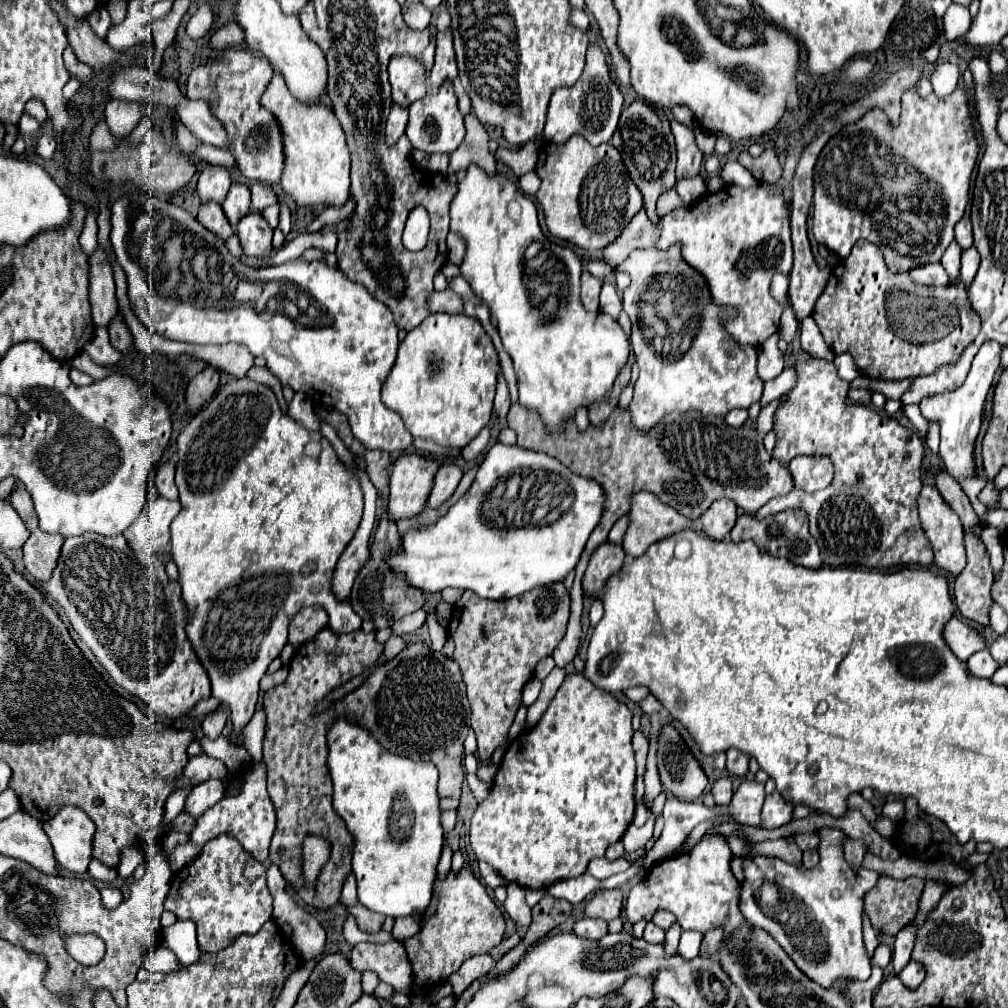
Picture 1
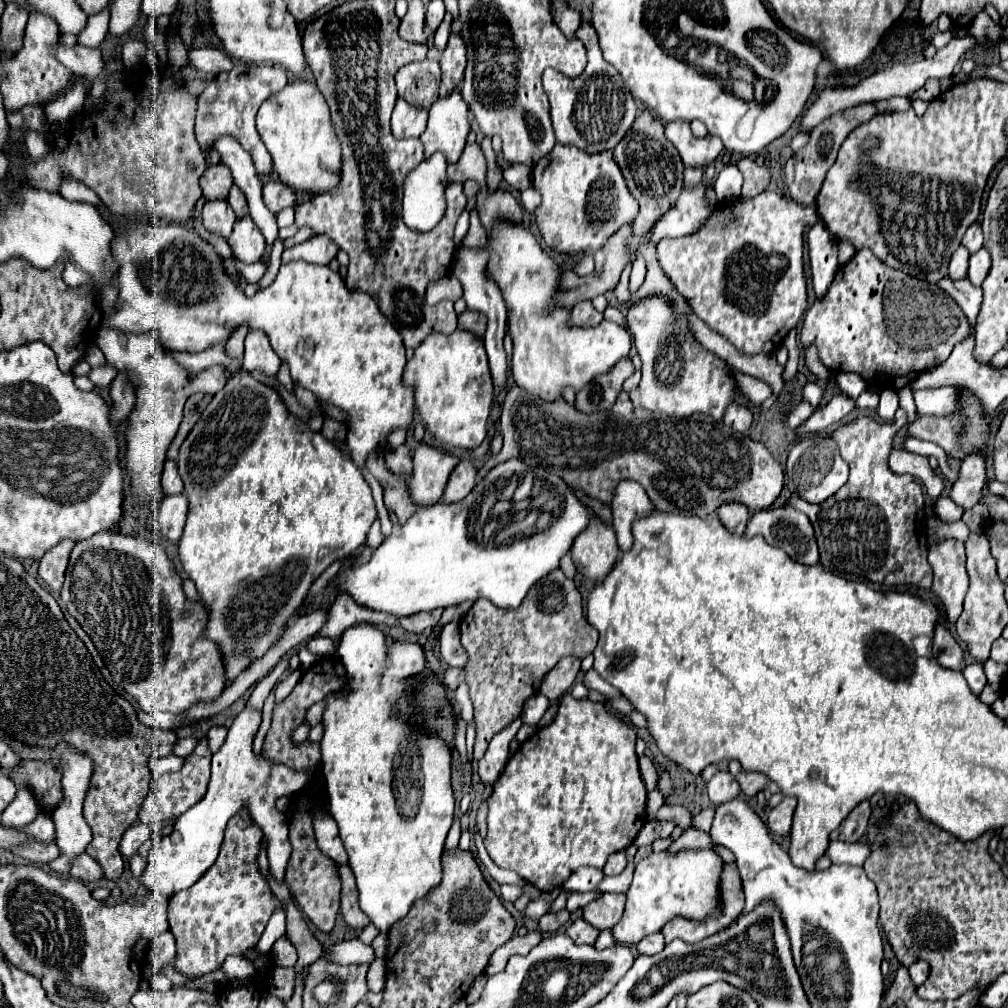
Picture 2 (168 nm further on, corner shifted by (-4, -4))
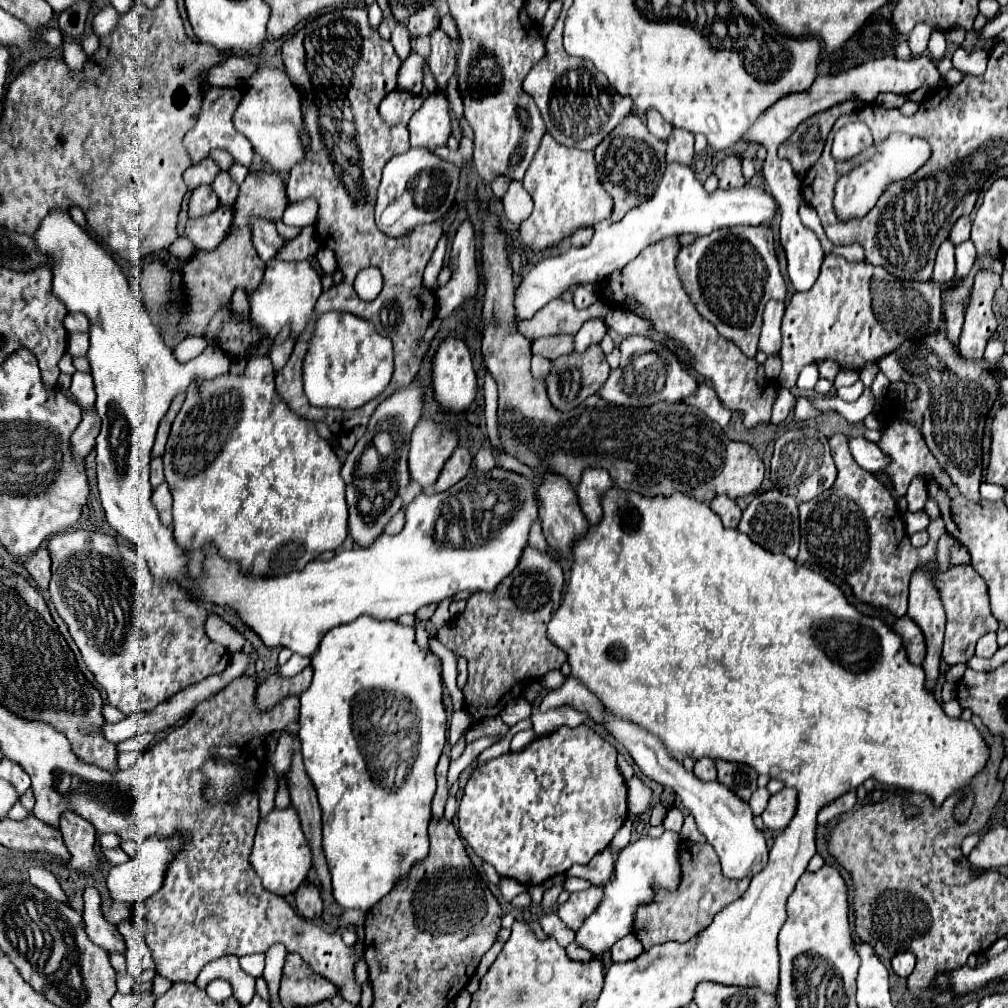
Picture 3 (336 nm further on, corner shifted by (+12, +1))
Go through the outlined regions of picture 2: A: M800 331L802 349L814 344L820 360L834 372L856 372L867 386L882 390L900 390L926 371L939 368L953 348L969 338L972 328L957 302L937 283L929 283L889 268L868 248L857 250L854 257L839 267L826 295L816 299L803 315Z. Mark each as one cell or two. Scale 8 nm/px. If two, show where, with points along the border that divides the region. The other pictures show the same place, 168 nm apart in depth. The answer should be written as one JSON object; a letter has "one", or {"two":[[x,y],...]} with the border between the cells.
{"A":"one"}

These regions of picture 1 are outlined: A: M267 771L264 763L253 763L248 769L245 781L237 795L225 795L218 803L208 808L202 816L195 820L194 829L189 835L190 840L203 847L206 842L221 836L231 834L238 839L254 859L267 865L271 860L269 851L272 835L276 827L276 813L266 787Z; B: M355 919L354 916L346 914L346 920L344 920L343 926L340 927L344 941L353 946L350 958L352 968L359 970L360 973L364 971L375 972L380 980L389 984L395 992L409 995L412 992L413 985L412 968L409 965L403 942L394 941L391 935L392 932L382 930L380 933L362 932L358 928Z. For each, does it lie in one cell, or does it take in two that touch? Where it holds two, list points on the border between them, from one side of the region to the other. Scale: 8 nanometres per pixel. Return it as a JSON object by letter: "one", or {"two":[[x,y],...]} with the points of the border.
{"A":"one","B":{"two":[[392,940],[383,943],[361,941],[353,946]]}}

